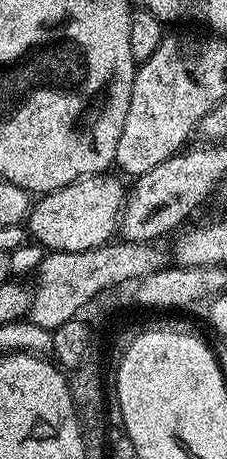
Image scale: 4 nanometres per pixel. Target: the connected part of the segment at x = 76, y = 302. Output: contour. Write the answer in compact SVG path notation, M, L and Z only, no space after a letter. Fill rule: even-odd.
M121 240L121 245L109 243L82 251L48 251L34 272L36 286L30 289L27 320L49 331L56 330L68 320L74 320L83 305L91 306L98 291L122 279L157 272L166 265L164 253L156 243Z

